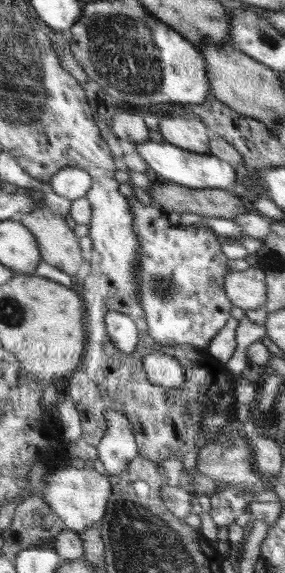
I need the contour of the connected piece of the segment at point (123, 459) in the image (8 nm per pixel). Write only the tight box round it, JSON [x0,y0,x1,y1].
[95,409,139,475]

